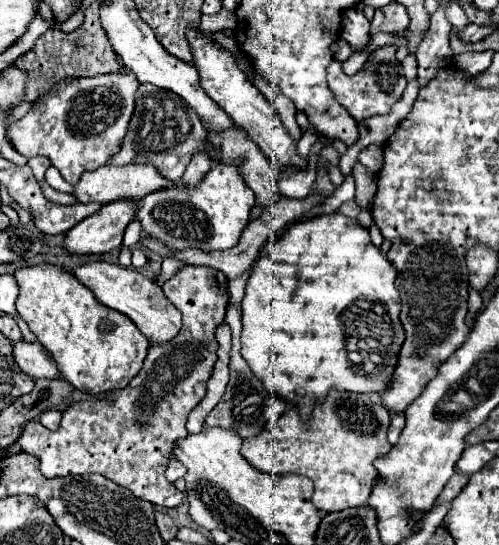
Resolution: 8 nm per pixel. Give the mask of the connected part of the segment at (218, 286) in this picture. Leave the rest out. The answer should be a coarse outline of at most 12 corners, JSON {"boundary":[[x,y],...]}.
{"boundary":[[185,266],[183,328],[121,390],[29,422],[47,478],[97,472],[157,506],[217,362],[227,278]]}

